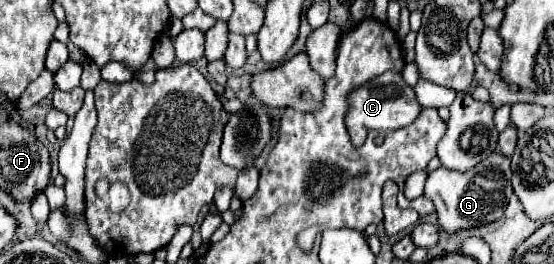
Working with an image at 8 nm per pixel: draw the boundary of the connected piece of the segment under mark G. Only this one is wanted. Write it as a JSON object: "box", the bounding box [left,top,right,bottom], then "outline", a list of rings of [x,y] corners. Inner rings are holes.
{"box":[425,153,513,233],"outline":[[[491,153],[485,161],[477,163],[473,169],[469,171],[451,171],[445,167],[439,167],[437,171],[433,171],[425,183],[425,197],[433,201],[437,217],[439,217],[439,225],[453,233],[459,229],[469,229],[469,227],[479,227],[491,221],[497,221],[507,203],[509,197],[513,195],[511,189],[511,167],[509,167],[509,159],[501,153]]]}

